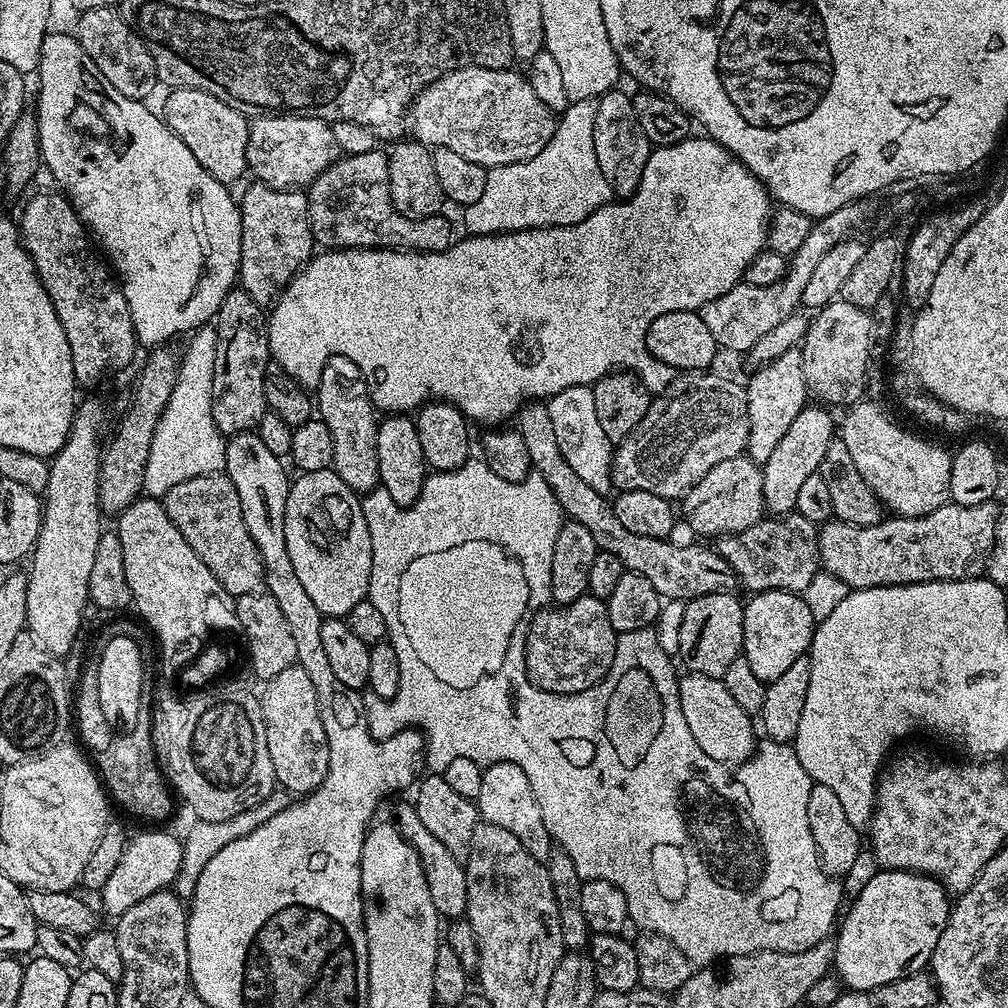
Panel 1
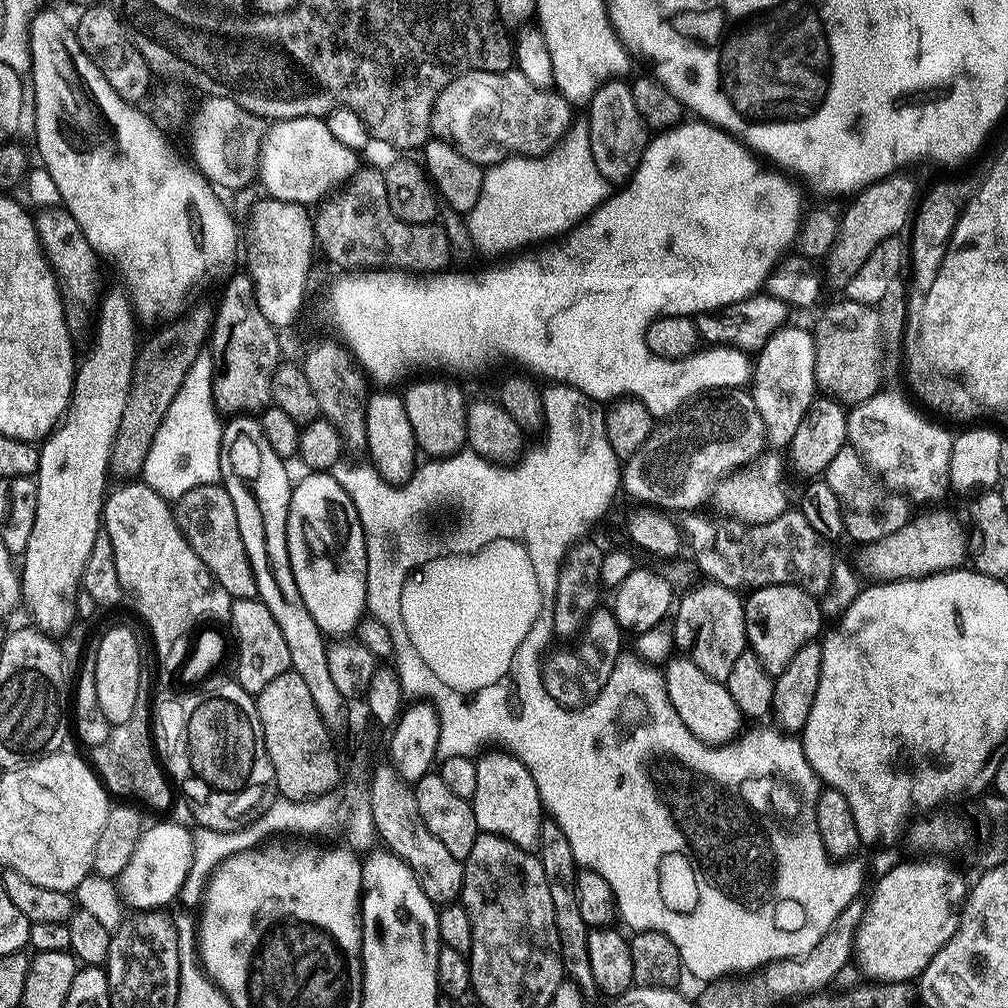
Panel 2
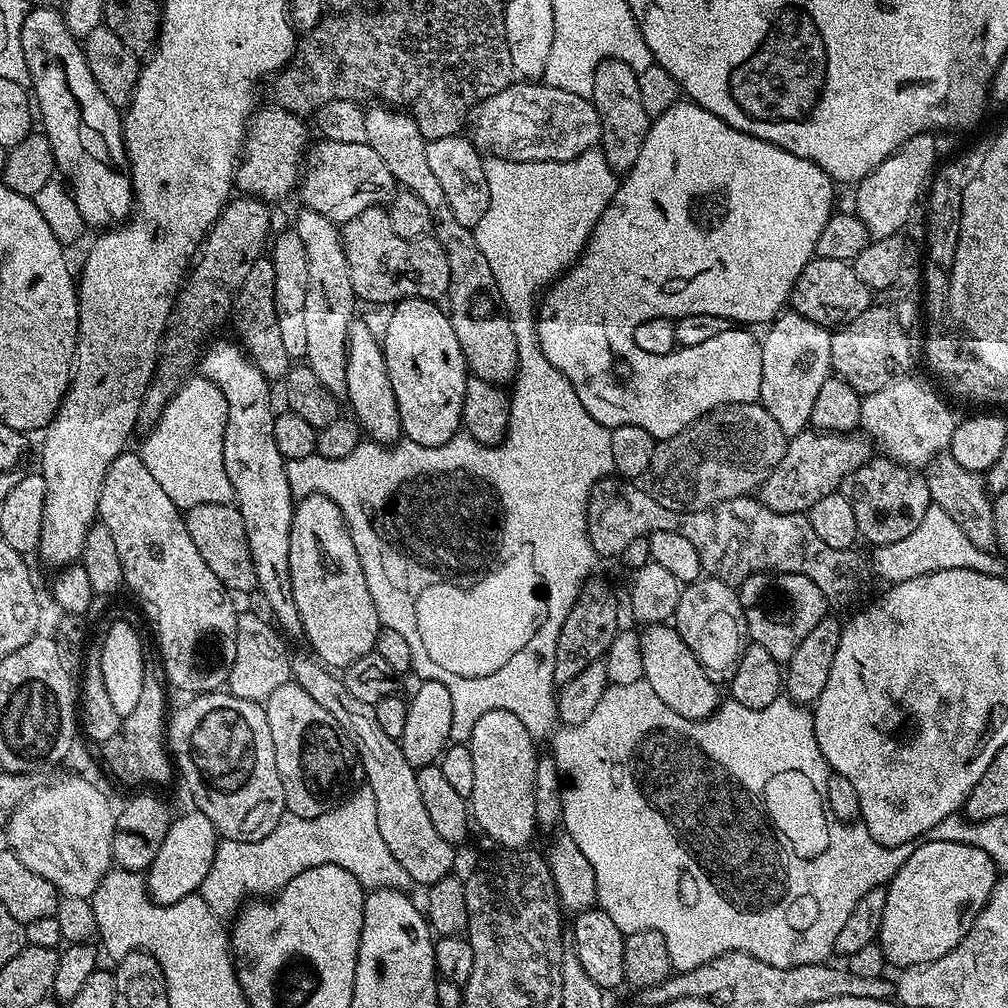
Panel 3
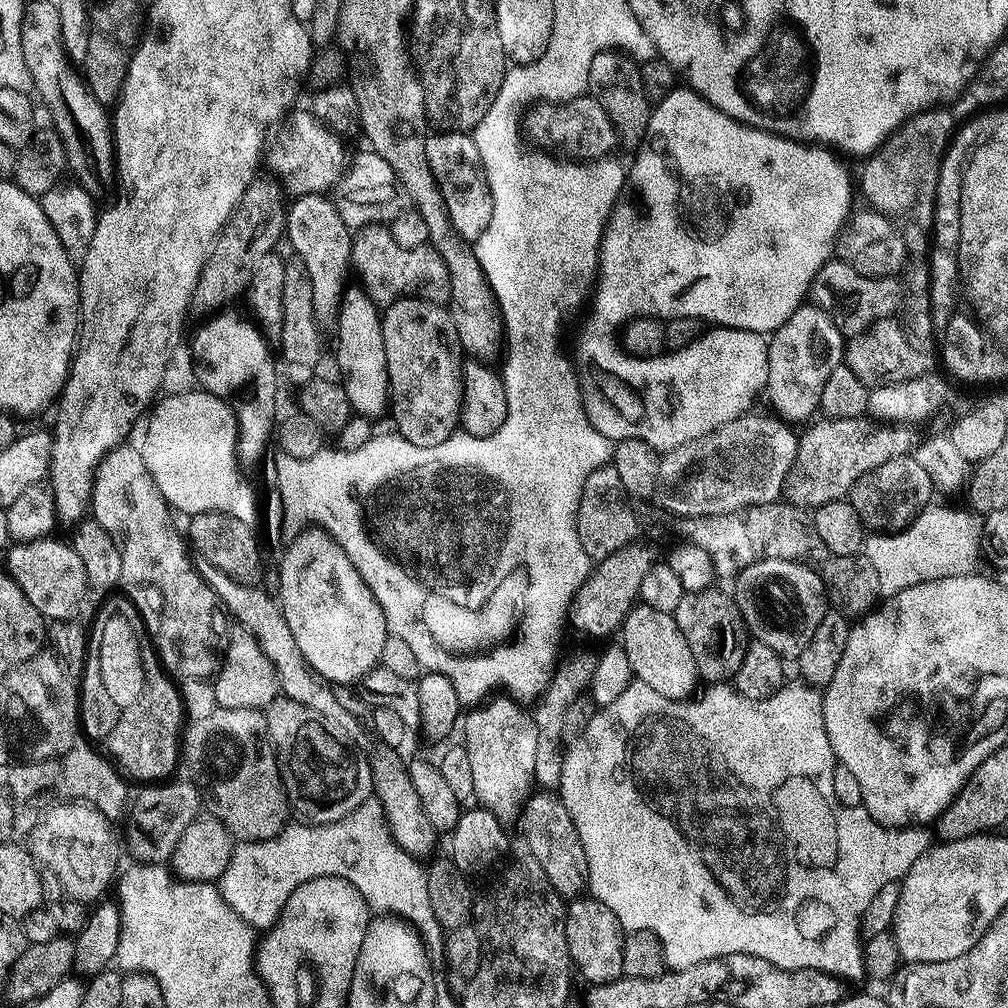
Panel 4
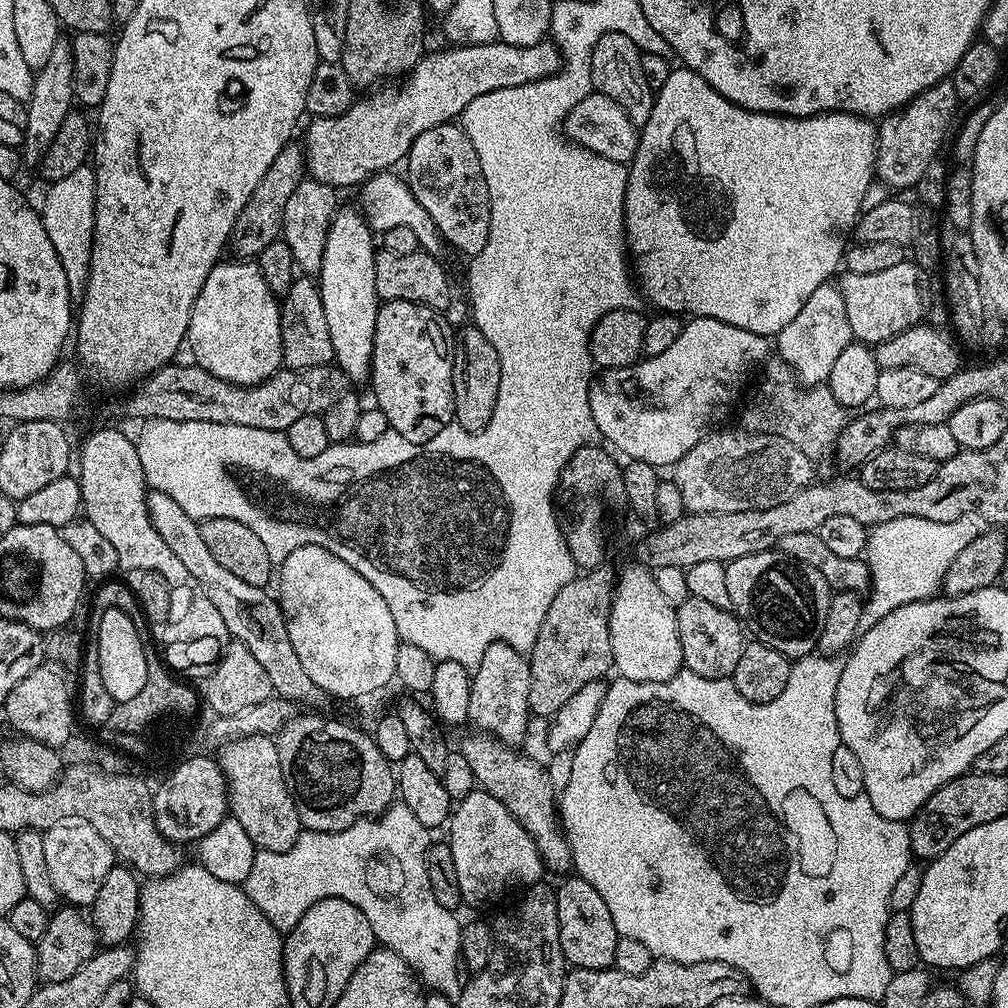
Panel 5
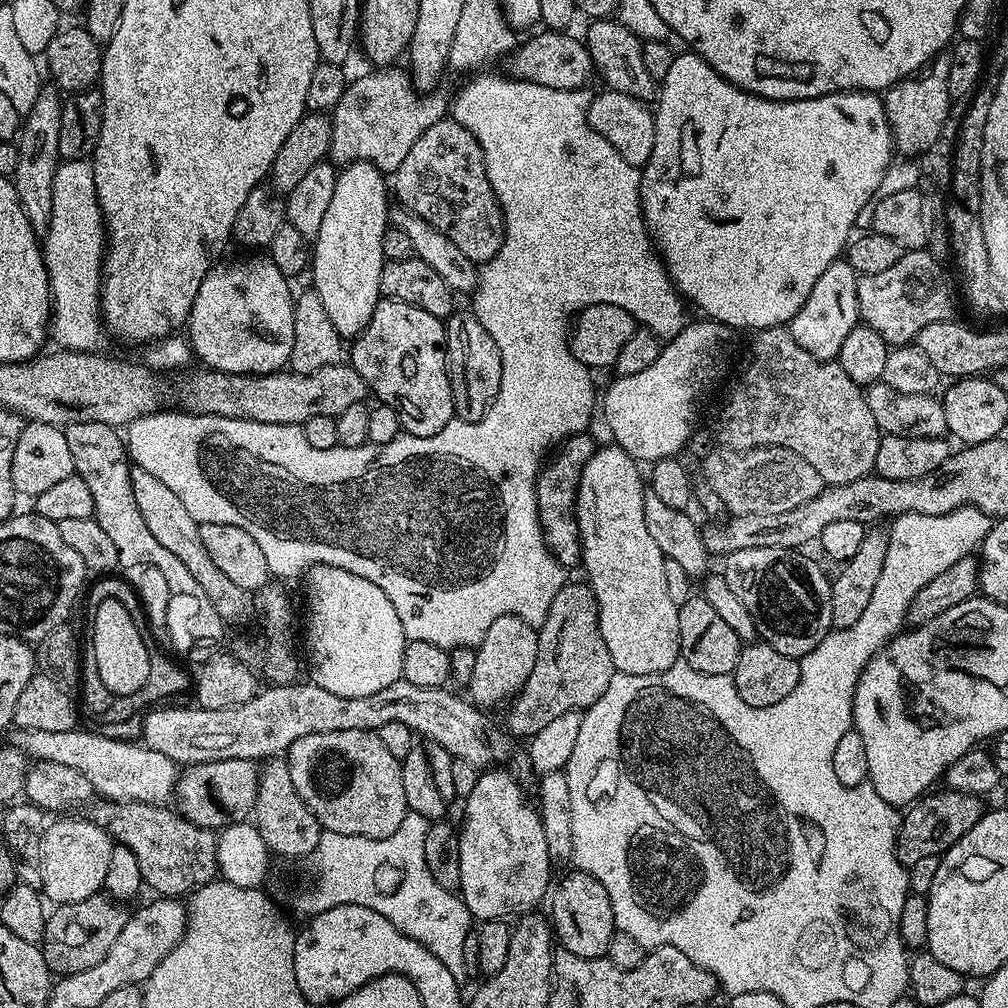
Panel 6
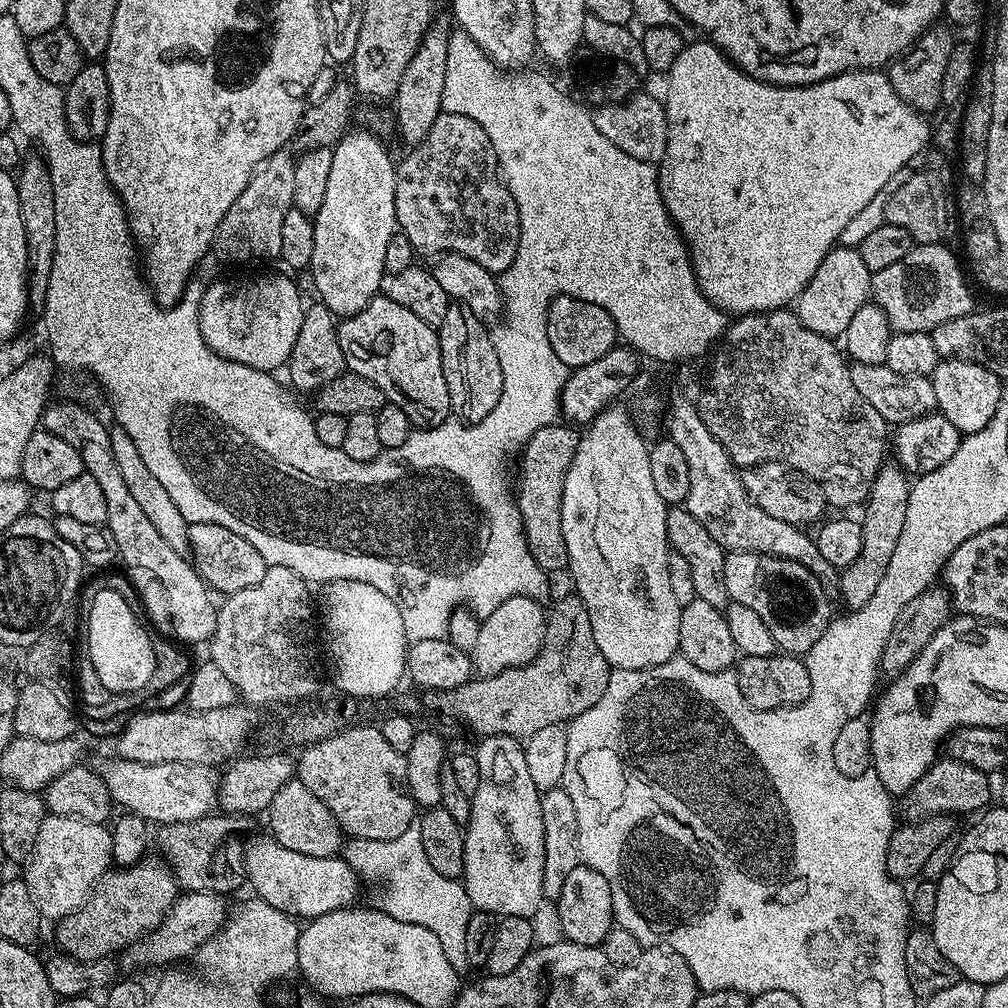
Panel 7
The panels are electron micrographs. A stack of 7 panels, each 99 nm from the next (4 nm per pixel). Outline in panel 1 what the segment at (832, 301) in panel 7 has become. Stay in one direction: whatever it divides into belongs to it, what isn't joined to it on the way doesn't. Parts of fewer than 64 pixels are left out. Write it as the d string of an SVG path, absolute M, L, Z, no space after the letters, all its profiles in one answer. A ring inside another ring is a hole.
M793 350L774 358L770 363L757 367L752 381L747 381L748 393L748 447L746 455L749 460L763 462L770 458L774 446L778 446L790 422L806 407L809 399L808 383L802 370L802 358L799 351Z

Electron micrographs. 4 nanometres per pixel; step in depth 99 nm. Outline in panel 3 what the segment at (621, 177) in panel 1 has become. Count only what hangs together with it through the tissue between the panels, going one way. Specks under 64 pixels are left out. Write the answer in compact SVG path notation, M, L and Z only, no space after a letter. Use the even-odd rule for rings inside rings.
M603 60L594 74L594 90L591 102L600 119L599 151L604 153L604 161L617 174L627 174L638 162L642 142L646 142L650 117L642 110L642 98L638 94L638 73L630 70L626 62Z

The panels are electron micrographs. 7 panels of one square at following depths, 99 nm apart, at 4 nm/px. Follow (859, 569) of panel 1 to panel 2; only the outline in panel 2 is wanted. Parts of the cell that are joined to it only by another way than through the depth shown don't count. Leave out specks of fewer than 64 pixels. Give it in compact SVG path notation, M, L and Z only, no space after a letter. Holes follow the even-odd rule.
M928 512L913 519L902 530L890 534L875 545L876 572L881 581L917 580L919 576L932 576L935 572L947 572L965 563L964 534L959 526L944 512Z

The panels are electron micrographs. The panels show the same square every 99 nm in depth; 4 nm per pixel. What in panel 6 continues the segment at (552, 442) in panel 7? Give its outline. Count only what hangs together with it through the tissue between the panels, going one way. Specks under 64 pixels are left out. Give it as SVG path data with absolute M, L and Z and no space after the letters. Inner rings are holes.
M587 431L577 432L576 435L563 441L555 449L556 457L554 452L536 477L536 505L540 515L540 525L544 531L544 540L552 551L552 555L565 570L572 570L575 564L577 567L581 563L580 531L576 521L576 490L581 470L598 447L597 441L592 441L588 435Z

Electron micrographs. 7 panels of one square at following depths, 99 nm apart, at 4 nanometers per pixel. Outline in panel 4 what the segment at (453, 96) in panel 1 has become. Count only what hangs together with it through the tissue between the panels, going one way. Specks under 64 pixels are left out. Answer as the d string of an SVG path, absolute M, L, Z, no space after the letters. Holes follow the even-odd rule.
M585 94L539 108L533 109L534 112L526 118L526 132L533 145L551 150L572 162L603 160L611 157L615 153L612 151L618 148L616 128L595 96Z

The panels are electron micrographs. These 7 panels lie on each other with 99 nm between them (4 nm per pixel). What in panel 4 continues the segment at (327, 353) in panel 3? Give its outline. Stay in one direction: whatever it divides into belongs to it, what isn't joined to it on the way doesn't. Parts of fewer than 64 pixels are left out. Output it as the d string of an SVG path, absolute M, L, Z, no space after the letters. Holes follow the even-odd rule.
M327 195L298 196L286 208L286 240L296 251L295 259L306 270L314 289L314 314L321 322L335 321L346 287L344 274L350 270L353 233L342 222L335 203Z

